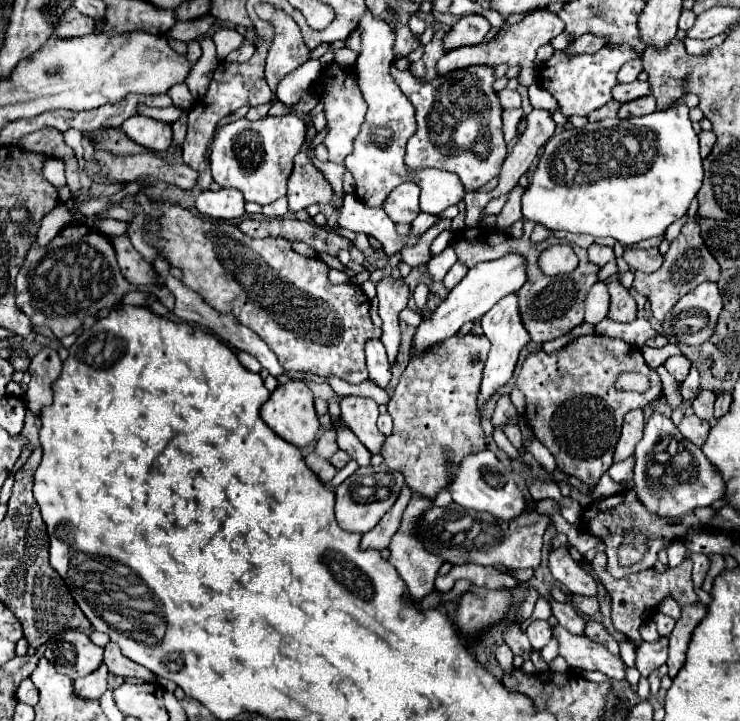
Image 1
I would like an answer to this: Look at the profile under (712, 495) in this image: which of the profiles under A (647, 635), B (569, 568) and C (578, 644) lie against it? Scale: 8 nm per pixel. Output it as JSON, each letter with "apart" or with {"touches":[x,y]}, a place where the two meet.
{"A":"apart","B":"apart","C":"apart"}

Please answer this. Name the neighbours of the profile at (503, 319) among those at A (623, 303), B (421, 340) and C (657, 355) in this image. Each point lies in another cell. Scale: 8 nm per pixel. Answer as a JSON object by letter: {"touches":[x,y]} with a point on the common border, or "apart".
{"A":"apart","B":{"touches":[497,302]},"C":"apart"}

